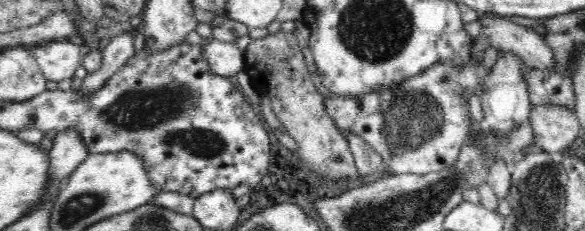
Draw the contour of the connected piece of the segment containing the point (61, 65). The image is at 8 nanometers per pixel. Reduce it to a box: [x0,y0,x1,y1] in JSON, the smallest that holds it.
[31,39,82,82]

